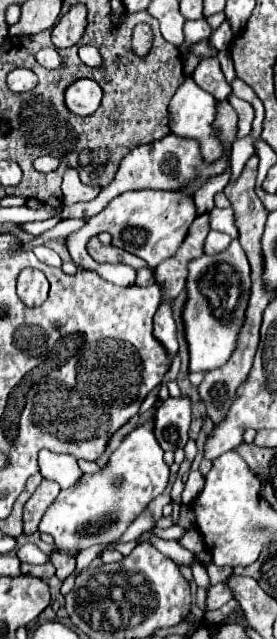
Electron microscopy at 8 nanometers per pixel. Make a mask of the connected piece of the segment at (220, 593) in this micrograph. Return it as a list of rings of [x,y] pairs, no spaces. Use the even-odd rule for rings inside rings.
[[[225,584],[209,586],[209,590],[207,590],[207,598],[205,598],[205,610],[221,608],[227,600],[231,600],[231,592],[227,590]]]

